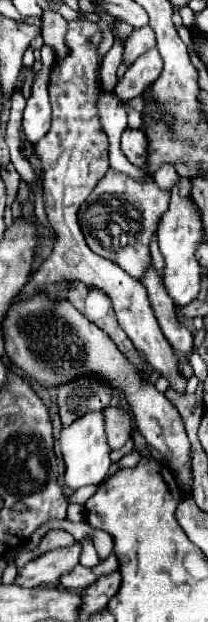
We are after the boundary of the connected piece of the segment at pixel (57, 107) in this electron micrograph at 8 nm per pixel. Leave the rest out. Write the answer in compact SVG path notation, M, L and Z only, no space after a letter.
M86 19L68 21L68 31L64 41L68 47L68 55L56 61L50 83L48 83L48 93L52 103L52 127L34 147L34 153L38 155L42 163L42 171L44 171L42 187L44 187L46 215L58 233L58 241L54 245L54 251L32 275L20 295L28 297L36 293L38 289L42 289L42 285L61 281L82 281L90 287L102 289L112 299L118 323L126 331L126 335L132 339L134 347L144 355L144 359L148 359L152 369L156 369L160 375L164 375L170 381L170 387L174 387L178 393L184 393L186 379L180 377L176 369L174 351L158 327L158 321L152 311L152 305L148 303L148 293L144 291L144 285L138 279L124 273L116 263L92 253L80 231L78 209L86 201L90 191L96 187L96 183L110 169L108 137L100 125L98 107L96 107L100 91L102 91L100 77L98 77L100 75L98 45L102 41L102 29L98 27L98 23L90 23Z

